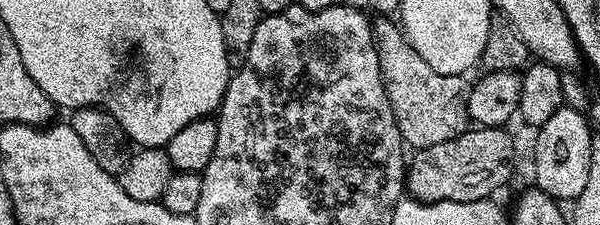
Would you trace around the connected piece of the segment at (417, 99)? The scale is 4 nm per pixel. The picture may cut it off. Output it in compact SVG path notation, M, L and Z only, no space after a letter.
M376 18L371 21L372 37L378 50L378 66L386 86L386 98L394 110L398 130L409 149L438 146L438 142L450 142L469 131L467 75L438 74L414 50L403 28L392 18Z

